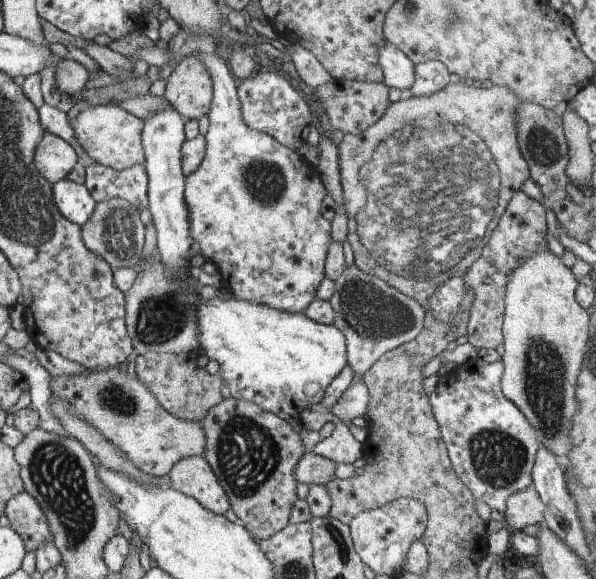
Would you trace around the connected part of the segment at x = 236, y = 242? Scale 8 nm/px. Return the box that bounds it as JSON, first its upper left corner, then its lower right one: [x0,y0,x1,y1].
[186,50,331,313]

